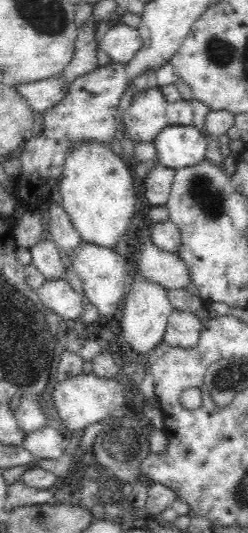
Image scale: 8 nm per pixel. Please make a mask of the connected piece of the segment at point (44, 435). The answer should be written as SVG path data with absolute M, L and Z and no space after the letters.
M47 425L39 431L24 435L22 444L35 458L55 461L64 455L66 439L55 428Z

